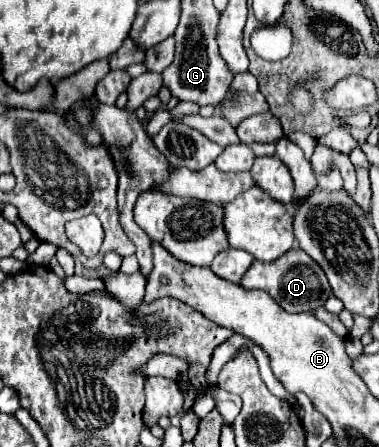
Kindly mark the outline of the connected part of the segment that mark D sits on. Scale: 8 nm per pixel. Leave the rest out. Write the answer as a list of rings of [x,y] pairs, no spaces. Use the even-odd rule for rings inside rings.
[[[292,249],[284,257],[272,261],[272,263],[252,261],[252,267],[248,267],[240,285],[246,289],[266,291],[288,313],[314,311],[316,307],[322,307],[324,301],[328,299],[328,295],[332,293],[322,267],[310,255],[306,255],[302,249]]]

